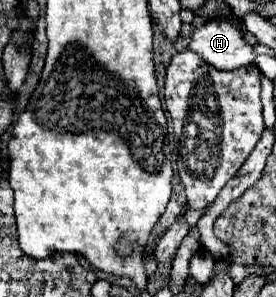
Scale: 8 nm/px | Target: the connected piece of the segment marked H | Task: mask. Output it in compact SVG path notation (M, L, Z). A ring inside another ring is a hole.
M212 20L206 26L196 28L188 48L218 70L236 70L248 66L256 56L252 46L248 46L242 38L242 32L228 20Z

